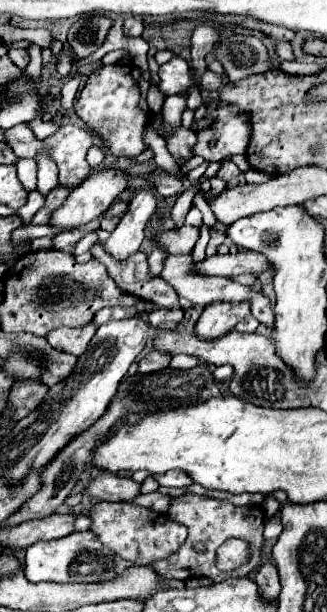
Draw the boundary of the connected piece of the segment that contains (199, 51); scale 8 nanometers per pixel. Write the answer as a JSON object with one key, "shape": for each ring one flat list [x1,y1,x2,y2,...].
{"shape":[[199,25,191,37,191,71,193,71,193,83,197,85,201,75,207,71,205,55,213,51,213,45,217,43,217,31,211,25]]}

